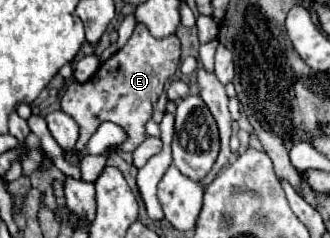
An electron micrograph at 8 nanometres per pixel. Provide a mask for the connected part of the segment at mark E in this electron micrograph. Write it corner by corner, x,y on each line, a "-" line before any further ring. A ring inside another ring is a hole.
137,23
127,45
121,51
117,51
109,61
105,61
91,81
87,83
73,81
61,99
61,109
75,119
81,131
75,149
81,151
89,137
95,133
95,129
103,121
111,121
121,125
129,133
129,141
125,141
121,149
135,151
139,143
145,139
145,123
153,115
153,103
163,93
165,81
179,67
179,57
181,45
177,37
155,39
151,37
145,25

